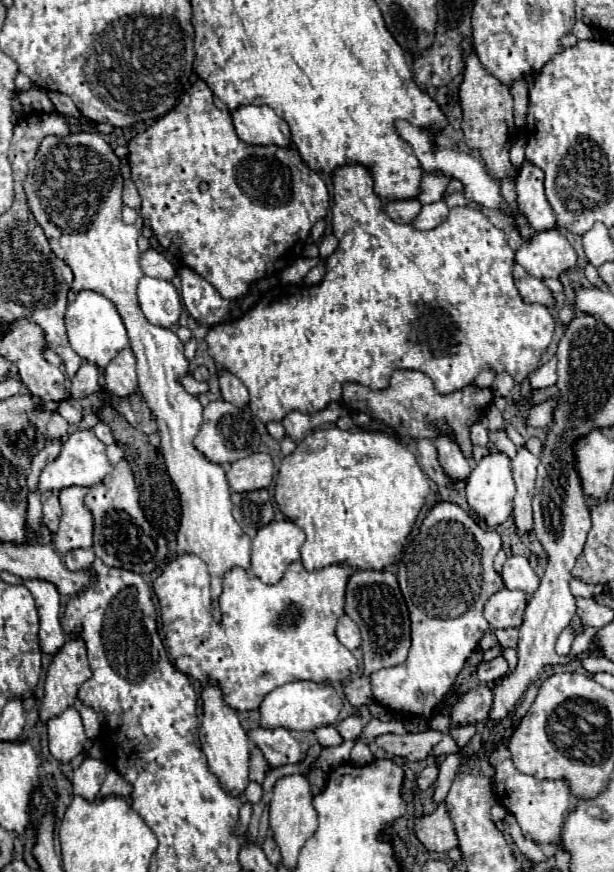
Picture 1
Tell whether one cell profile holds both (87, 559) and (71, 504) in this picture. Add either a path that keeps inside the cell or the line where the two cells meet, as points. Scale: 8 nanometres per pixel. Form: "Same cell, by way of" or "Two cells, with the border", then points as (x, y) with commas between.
Two cells, with the border (62, 558), (65, 556), (65, 553), (68, 553), (73, 549), (92, 549)

